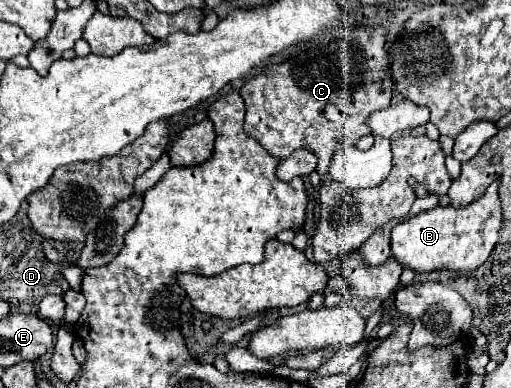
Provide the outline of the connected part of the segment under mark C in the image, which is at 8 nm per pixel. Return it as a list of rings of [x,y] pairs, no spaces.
[[[352,28],[352,34],[344,34],[344,38],[330,40],[326,44],[318,44],[308,48],[280,64],[266,66],[260,74],[250,78],[242,88],[240,96],[245,102],[246,116],[244,116],[244,132],[258,140],[266,152],[276,158],[288,158],[294,150],[306,148],[316,158],[316,172],[320,176],[328,174],[330,156],[338,144],[354,144],[358,138],[370,134],[366,126],[368,116],[374,110],[386,108],[392,102],[392,78],[390,78],[390,54],[386,50],[386,30],[366,30],[366,28]]]

